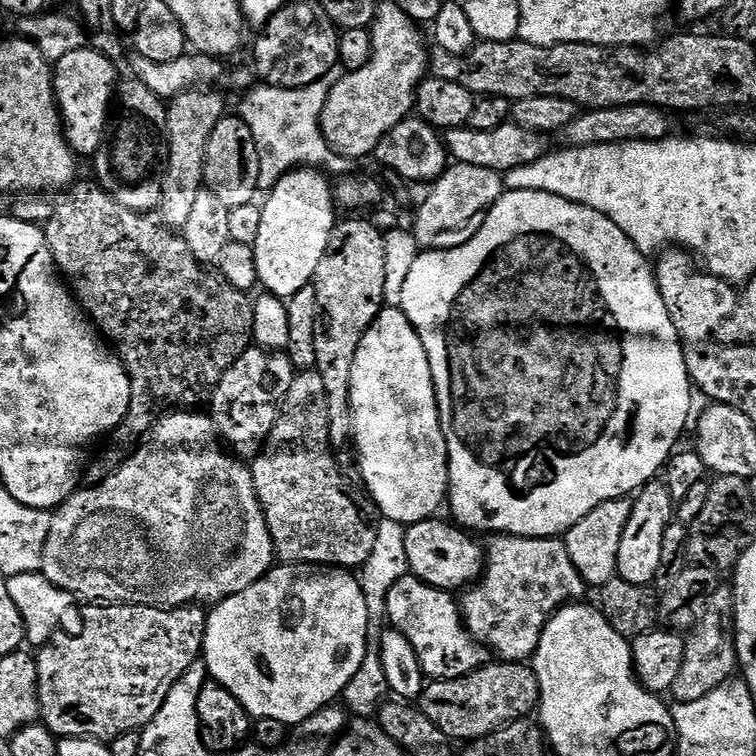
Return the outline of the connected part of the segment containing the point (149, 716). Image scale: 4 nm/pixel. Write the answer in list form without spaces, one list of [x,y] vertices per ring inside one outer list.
[[[110,604],[107,606],[88,606],[84,612],[84,629],[73,640],[60,644],[56,652],[52,646],[39,649],[36,656],[36,669],[38,670],[38,690],[40,691],[40,720],[57,738],[91,738],[101,742],[111,741],[115,737],[126,735],[128,732],[142,730],[162,710],[162,702],[166,702],[166,694],[190,670],[190,666],[201,659],[204,650],[204,635],[208,621],[205,609],[200,606],[187,608],[148,608],[144,604]]]

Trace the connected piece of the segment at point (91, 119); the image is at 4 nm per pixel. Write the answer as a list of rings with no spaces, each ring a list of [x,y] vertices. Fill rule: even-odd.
[[[91,46],[74,50],[74,54],[66,54],[66,58],[55,61],[52,87],[56,93],[56,107],[60,110],[68,145],[77,157],[95,157],[100,143],[104,141],[104,133],[110,123],[110,109],[114,104],[114,93],[118,88],[116,68],[113,61],[106,59]]]

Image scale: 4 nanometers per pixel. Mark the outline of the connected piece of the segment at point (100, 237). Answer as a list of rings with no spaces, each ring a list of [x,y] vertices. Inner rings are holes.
[[[89,182],[89,184],[80,183],[73,183],[59,197],[61,200],[58,202],[55,201],[52,209],[52,217],[43,225],[44,237],[50,246],[50,254],[54,258],[61,277],[66,281],[72,295],[76,297],[77,304],[88,313],[88,319],[96,325],[100,335],[111,345],[116,355],[124,363],[124,369],[130,378],[130,386],[133,388],[130,394],[128,413],[124,415],[124,420],[116,427],[116,431],[111,433],[110,439],[107,441],[107,443],[109,442],[108,449],[93,464],[91,461],[87,465],[87,483],[95,486],[114,475],[132,457],[134,449],[151,433],[152,429],[156,426],[156,421],[161,416],[173,410],[196,410],[201,407],[199,404],[207,405],[211,401],[212,391],[218,386],[218,382],[222,382],[226,370],[230,370],[230,366],[234,366],[234,362],[238,362],[238,358],[242,358],[245,350],[253,347],[254,300],[249,293],[242,290],[234,290],[234,286],[230,286],[230,282],[226,282],[226,278],[221,276],[219,271],[200,264],[198,258],[194,258],[194,254],[190,254],[190,246],[186,246],[183,235],[179,231],[169,228],[160,219],[159,215],[135,212],[126,206],[122,206],[122,202],[118,202],[113,196],[106,194],[106,190],[95,182]],[[140,388],[148,388],[148,396]]]

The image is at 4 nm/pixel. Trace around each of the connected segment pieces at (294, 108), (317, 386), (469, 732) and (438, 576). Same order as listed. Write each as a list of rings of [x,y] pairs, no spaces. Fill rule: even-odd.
[[[335,67],[322,78],[318,78],[318,82],[314,82],[305,88],[256,86],[245,95],[249,96],[241,102],[238,115],[240,119],[246,122],[246,126],[250,126],[250,134],[254,134],[254,142],[258,146],[258,189],[270,190],[285,174],[291,172],[294,168],[307,166],[323,170],[328,174],[333,174],[332,172],[348,174],[353,171],[353,161],[349,160],[347,156],[335,152],[326,142],[326,138],[320,129],[320,119],[322,118],[322,110],[326,106],[326,98],[330,98],[330,90],[334,90],[334,86],[338,86],[341,75],[341,69]]]
[[[314,370],[297,371],[286,398],[280,403],[280,417],[276,419],[260,455],[251,461],[252,477],[276,547],[276,559],[281,565],[315,564],[360,570],[370,558],[370,550],[374,550],[376,524],[368,524],[340,477],[342,469],[336,462],[332,445],[328,443],[329,426],[328,395],[322,374]]]
[[[489,662],[462,678],[432,680],[421,693],[418,707],[449,740],[471,742],[492,736],[516,720],[531,717],[537,711],[539,702],[540,687],[531,666],[524,662],[511,666],[504,662]]]
[[[433,518],[407,525],[406,562],[409,573],[422,582],[440,588],[443,592],[455,593],[456,588],[467,589],[483,576],[486,552],[482,544],[475,540],[475,535],[447,519],[440,519]]]

